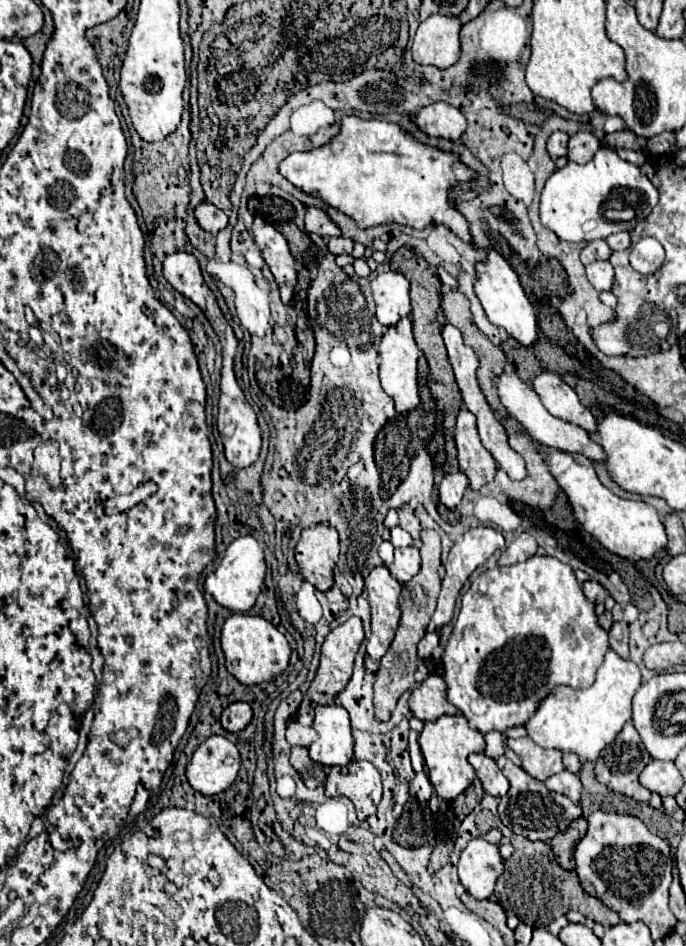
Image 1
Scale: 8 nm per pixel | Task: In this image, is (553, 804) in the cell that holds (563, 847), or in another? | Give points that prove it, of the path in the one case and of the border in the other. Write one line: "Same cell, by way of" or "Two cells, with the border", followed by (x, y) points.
Two cells, with the border (548, 841), (552, 840), (554, 835), (557, 835), (560, 831), (565, 831), (572, 821), (582, 816)

